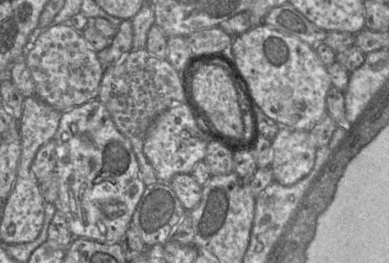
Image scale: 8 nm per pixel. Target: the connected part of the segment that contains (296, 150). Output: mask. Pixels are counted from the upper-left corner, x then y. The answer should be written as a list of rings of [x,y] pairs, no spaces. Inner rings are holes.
[[[280,127],[271,142],[273,182],[292,185],[309,174],[317,150],[309,131]]]

